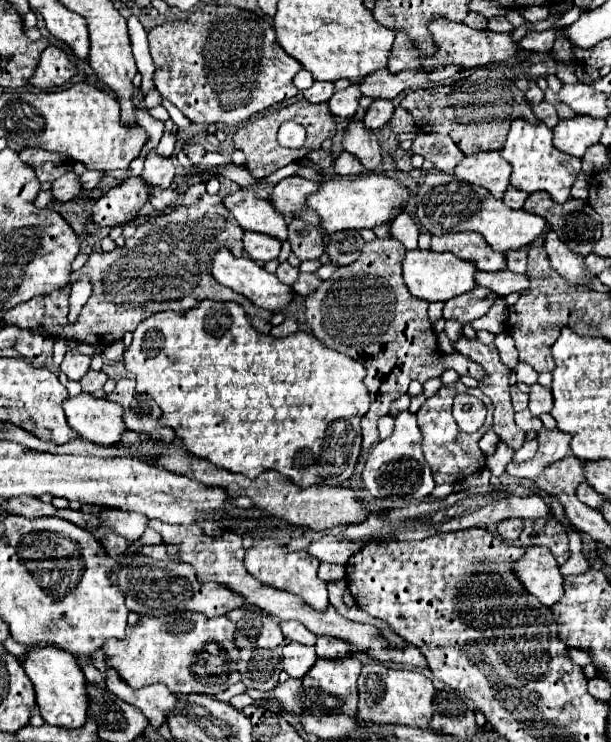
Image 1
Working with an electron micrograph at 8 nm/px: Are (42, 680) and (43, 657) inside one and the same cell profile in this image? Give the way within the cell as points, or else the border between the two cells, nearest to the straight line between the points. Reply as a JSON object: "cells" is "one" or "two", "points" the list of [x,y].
{"cells":"one","points":[[41,677]]}

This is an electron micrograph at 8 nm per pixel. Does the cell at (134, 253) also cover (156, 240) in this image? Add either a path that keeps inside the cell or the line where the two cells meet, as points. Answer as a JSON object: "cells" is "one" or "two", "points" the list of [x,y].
{"cells":"one","points":[[147,247]]}

